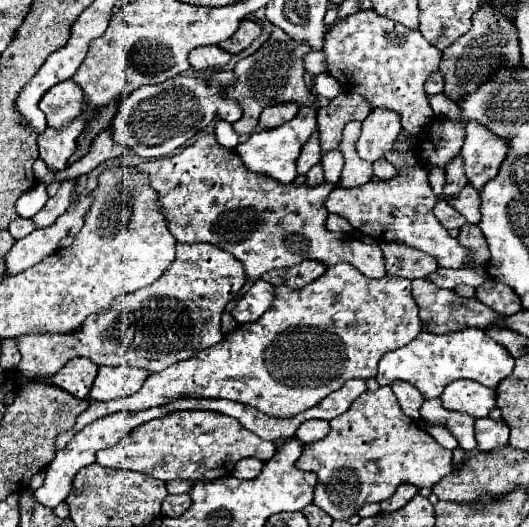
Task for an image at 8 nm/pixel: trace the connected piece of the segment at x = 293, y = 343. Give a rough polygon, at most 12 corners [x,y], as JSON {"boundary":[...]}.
{"boundary":[[329,266],[217,346],[91,402],[301,414],[421,332],[411,280]]}

